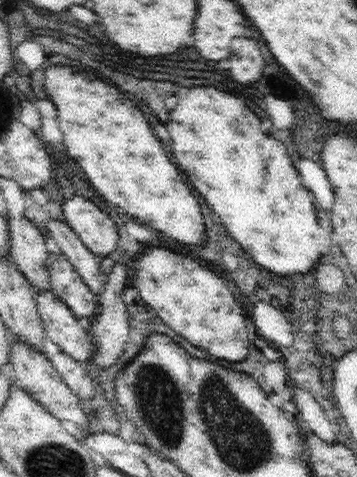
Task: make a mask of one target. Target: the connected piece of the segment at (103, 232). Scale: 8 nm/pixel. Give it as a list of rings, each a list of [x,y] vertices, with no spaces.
[[[75,195],[62,204],[64,220],[96,258],[105,260],[117,246],[119,234],[113,220],[91,200]]]

